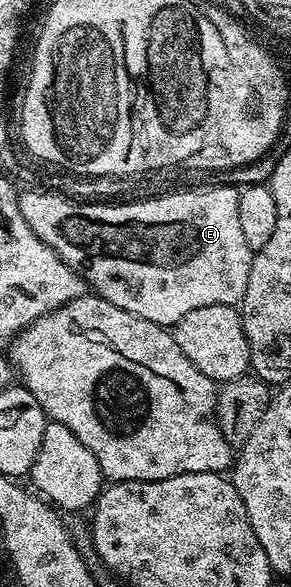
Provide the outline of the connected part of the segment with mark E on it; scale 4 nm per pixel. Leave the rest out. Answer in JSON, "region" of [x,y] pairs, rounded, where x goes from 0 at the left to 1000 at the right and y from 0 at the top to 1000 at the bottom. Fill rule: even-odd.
{"region":[[[808,317],[663,322],[485,344],[361,348],[265,342],[141,320],[79,325],[65,332],[65,348],[89,382],[340,506],[433,532],[460,532],[460,538],[488,538],[488,545],[588,559],[639,538],[639,532],[667,532],[667,525],[722,525],[722,518],[811,521],[845,497],[845,477],[859,477],[873,428],[859,416],[845,416],[832,373],[818,368],[825,324]]]}

